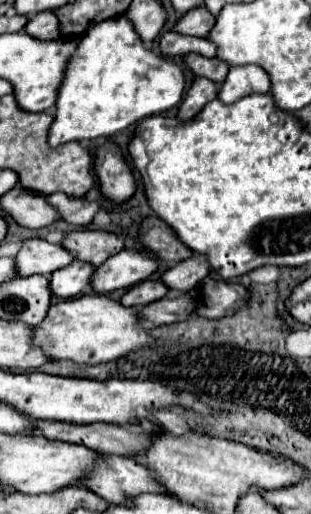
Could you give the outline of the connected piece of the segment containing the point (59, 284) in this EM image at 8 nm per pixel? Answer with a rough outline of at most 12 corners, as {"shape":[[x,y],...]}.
{"shape":[[74,261],[50,277],[56,297],[90,289],[94,265]]}

